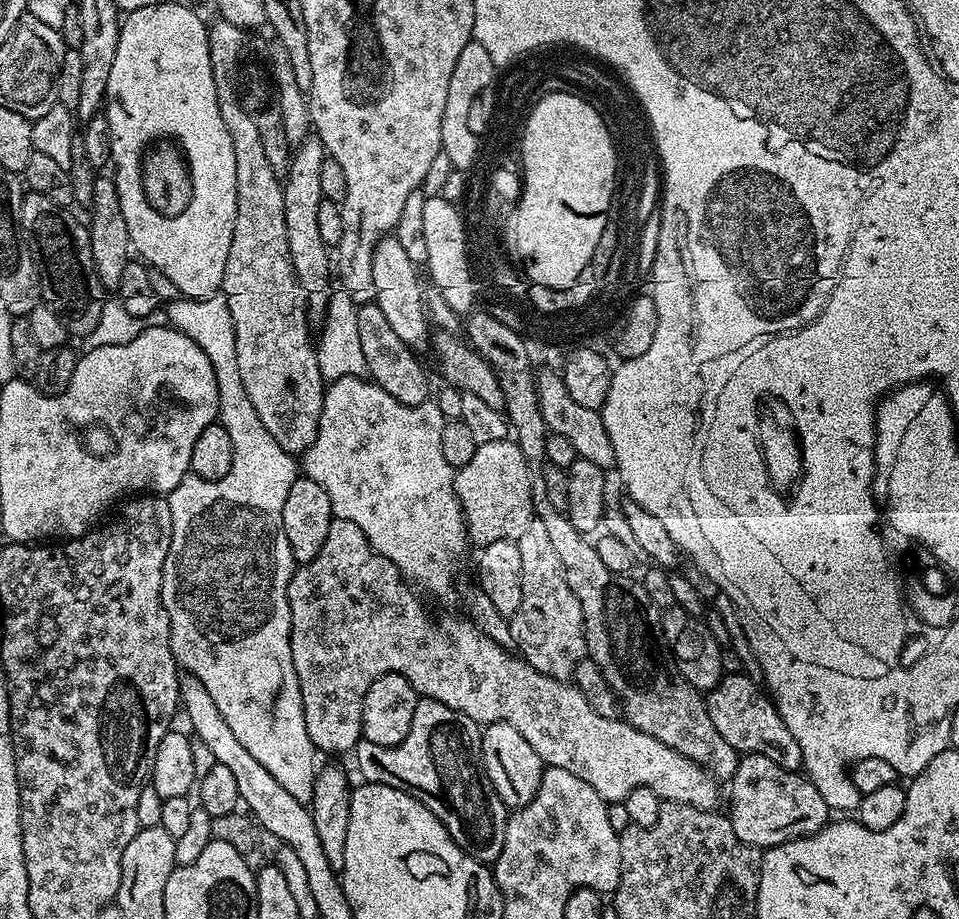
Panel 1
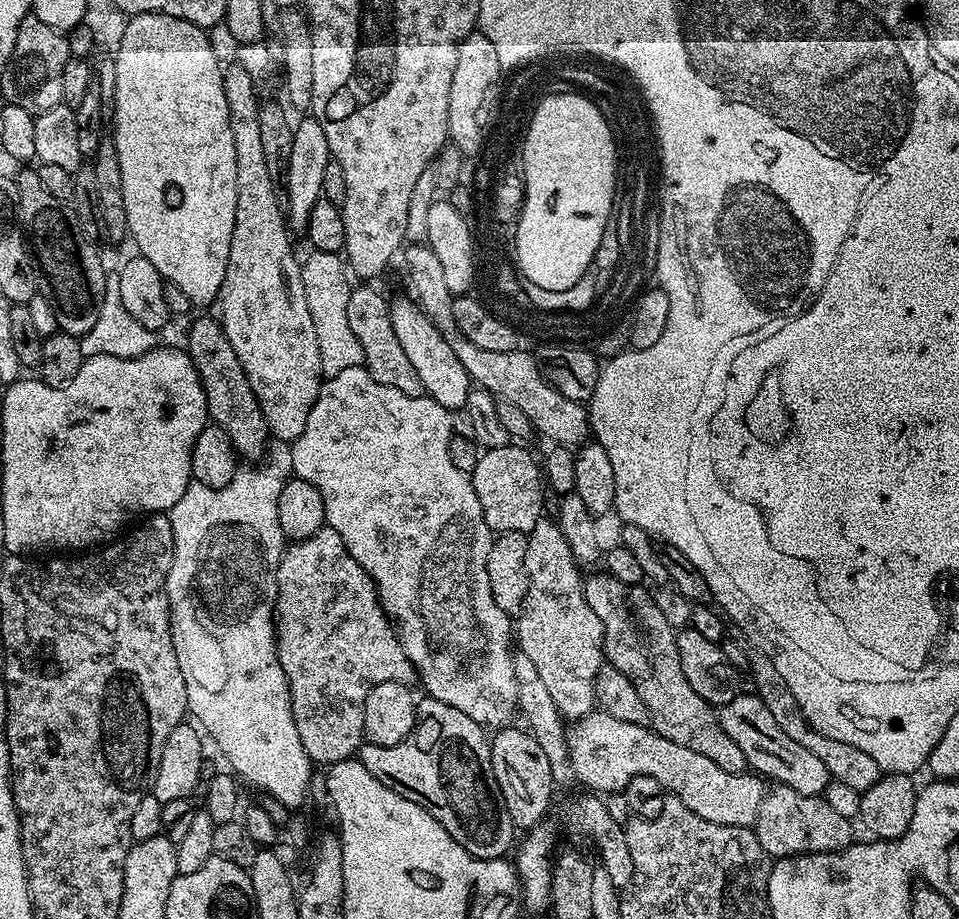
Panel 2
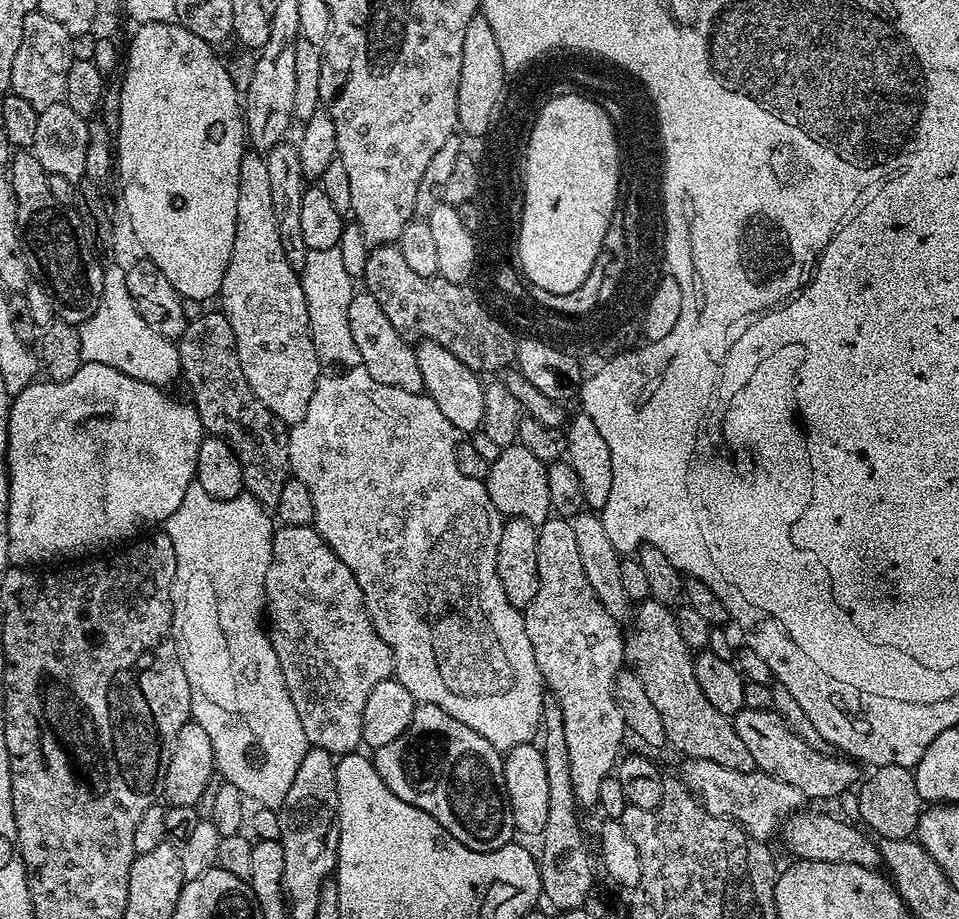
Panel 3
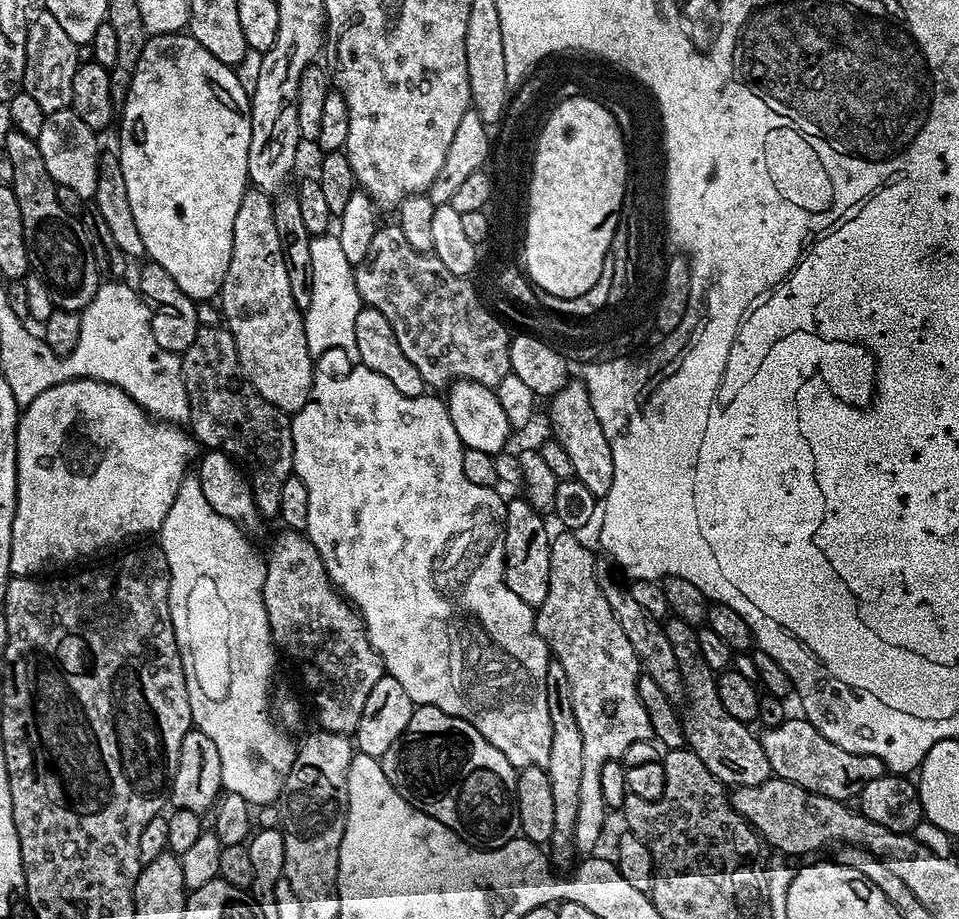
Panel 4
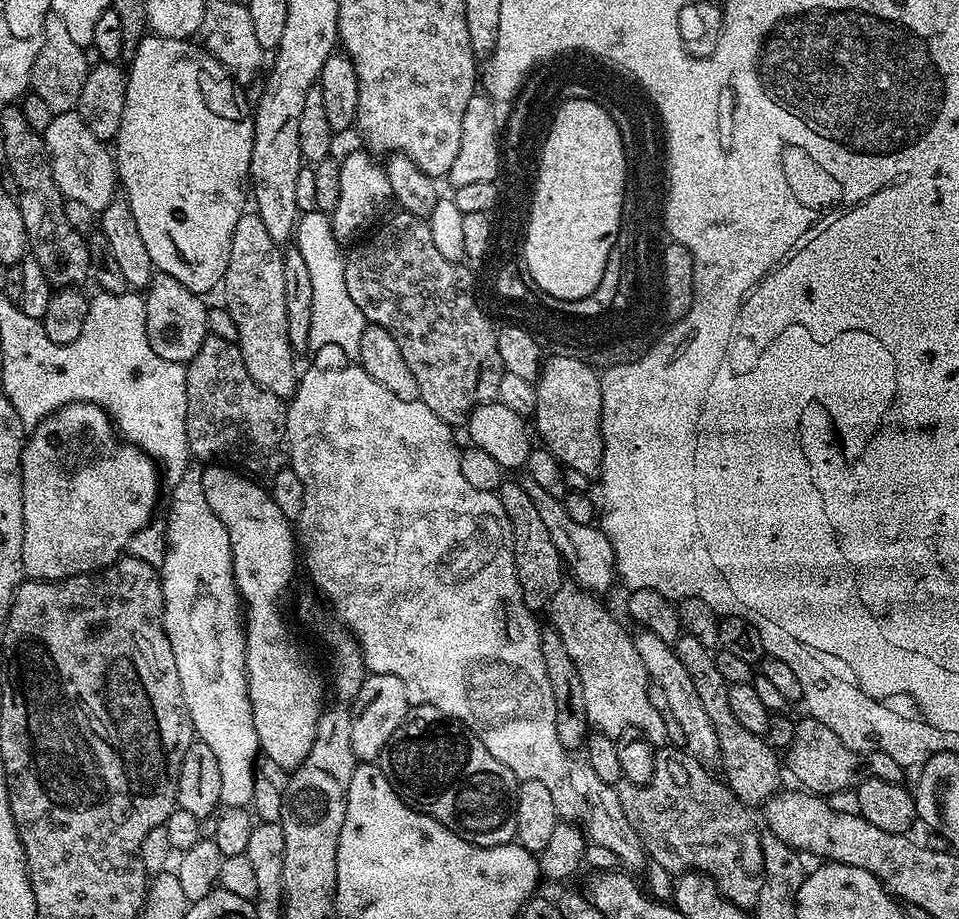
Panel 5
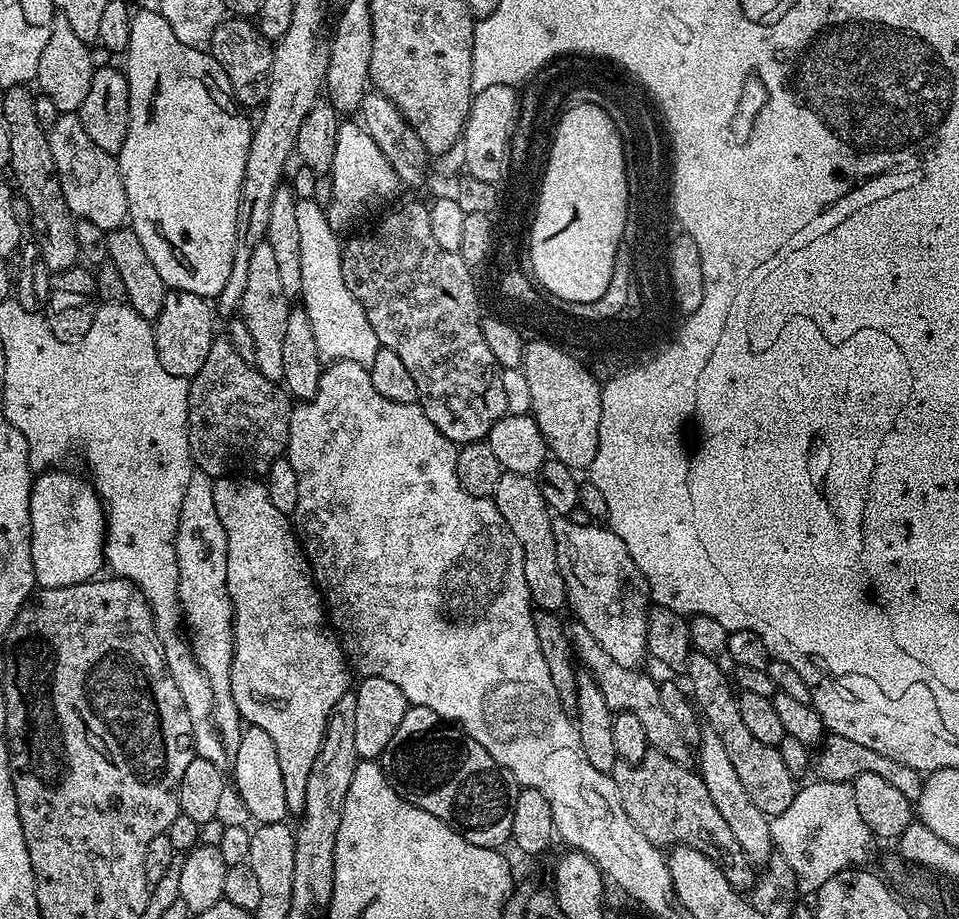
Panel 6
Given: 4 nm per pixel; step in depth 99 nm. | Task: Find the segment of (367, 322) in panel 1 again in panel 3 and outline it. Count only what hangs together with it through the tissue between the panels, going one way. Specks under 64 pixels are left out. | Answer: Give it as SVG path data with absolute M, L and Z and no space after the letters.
M360 290L353 295L350 302L350 334L354 334L354 346L358 346L360 364L368 372L374 382L382 382L382 386L394 386L398 390L406 390L406 394L421 394L424 392L422 370L418 370L416 349L405 340L390 318L382 314L382 306L378 306L378 298L374 298L367 290Z

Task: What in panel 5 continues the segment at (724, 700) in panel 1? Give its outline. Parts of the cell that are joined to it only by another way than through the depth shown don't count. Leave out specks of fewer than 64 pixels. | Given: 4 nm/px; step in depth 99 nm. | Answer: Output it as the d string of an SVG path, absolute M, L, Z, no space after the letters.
M804 718L796 725L796 733L793 742L786 749L786 768L792 771L792 776L797 780L801 789L815 795L831 798L836 792L854 790L862 782L867 780L881 780L882 782L894 782L904 784L906 769L890 754L881 752L859 752L850 750L830 726L822 726L822 722L811 718Z

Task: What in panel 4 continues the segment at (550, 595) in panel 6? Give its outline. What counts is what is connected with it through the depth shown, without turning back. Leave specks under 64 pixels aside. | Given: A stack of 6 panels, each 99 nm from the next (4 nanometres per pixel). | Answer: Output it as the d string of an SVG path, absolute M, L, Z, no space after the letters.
M509 499L506 503L506 526L504 527L504 581L506 586L522 602L534 610L546 602L550 586L550 531L544 525L545 517L528 503L527 499Z

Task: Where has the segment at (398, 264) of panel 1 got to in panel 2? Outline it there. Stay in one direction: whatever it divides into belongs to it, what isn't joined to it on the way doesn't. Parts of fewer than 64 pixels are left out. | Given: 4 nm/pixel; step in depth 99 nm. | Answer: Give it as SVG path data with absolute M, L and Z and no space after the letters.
M408 298L391 301L390 322L394 322L394 334L398 337L398 343L402 346L402 351L406 353L406 359L414 365L418 378L422 378L422 386L428 397L446 409L463 409L467 405L468 394L474 385L472 379L466 374L466 366L462 366L462 362L458 362L458 358L454 358L454 350L450 350L450 342L446 342L446 338L442 338L438 326L434 326L434 322L430 322L430 318L426 318L424 311Z

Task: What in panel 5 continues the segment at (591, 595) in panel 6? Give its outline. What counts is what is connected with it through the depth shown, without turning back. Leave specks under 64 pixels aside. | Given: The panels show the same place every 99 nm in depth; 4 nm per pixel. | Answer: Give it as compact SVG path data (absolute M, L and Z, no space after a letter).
M527 474L521 476L518 482L522 490L526 490L526 494L533 500L542 523L546 525L546 530L550 530L550 538L554 538L554 546L560 552L561 561L566 565L567 571L568 568L572 571L571 579L586 592L604 594L604 591L618 580L616 559L608 535L592 524L574 522L574 518L566 514L561 497L546 494L546 490L542 490L542 486L538 486L538 482L534 482L532 476Z

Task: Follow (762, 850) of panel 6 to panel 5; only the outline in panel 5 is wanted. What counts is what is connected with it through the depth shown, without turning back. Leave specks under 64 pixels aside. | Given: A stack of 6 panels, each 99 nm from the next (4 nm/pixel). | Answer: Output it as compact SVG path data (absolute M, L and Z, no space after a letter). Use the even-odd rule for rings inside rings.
M643 630L637 631L634 639L638 658L642 658L642 666L646 666L646 674L649 681L657 684L665 694L666 706L670 714L674 714L674 722L682 726L684 735L683 747L693 756L699 764L714 766L720 764L720 739L714 722L710 722L710 714L706 714L706 705L694 690L694 678L686 666L676 657L676 649L673 645L662 642L658 634L650 634ZM638 633L638 634L637 634Z

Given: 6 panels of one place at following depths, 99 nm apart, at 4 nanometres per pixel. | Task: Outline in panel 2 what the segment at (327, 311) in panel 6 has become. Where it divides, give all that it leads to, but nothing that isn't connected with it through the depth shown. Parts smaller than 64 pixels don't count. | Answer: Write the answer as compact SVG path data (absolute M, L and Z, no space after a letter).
M309 251L308 257L303 257L300 273L302 274L302 286L306 290L306 306L310 306L310 318L314 318L314 334L318 334L318 354L320 355L320 371L325 377L334 374L342 374L342 370L359 368L364 363L362 346L358 338L354 338L354 330L350 330L350 321L346 315L346 306L350 306L350 294L353 285L348 284L350 279L349 269L338 252Z

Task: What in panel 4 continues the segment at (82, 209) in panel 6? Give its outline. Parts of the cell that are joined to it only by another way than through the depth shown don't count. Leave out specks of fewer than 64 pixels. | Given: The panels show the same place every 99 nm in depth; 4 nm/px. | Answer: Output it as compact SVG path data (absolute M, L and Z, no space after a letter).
M71 107L45 115L42 122L42 134L34 139L38 150L42 150L42 162L46 162L46 170L56 185L67 186L75 190L86 202L95 197L98 190L98 166L102 145L96 141L97 133Z

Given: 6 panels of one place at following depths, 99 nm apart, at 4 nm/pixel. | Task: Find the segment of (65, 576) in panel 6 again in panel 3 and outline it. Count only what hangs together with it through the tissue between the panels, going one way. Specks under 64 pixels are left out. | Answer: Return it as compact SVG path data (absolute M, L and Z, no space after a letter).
M102 362L81 364L78 374L74 374L74 378L40 383L28 384L17 396L11 397L8 409L9 565L31 569L33 566L48 566L40 564L48 564L51 560L64 560L67 556L72 559L72 562L76 562L81 558L103 553L113 546L123 545L168 521L170 514L174 514L174 510L178 510L183 496L186 495L186 490L196 478L198 446L202 446L206 433L195 407L188 402L179 404L174 397L167 396L164 393L167 391L159 384L142 382L138 378L134 378L122 370L114 370L114 366L106 366Z

